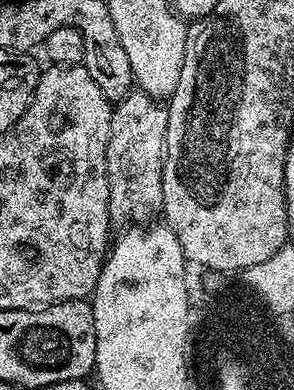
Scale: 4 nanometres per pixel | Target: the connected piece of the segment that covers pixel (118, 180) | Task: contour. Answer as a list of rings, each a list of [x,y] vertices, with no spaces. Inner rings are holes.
[[[133,91],[128,93],[112,110],[110,139],[106,147],[106,167],[110,183],[108,215],[113,226],[128,227],[133,223],[148,223],[152,216],[164,208],[162,179],[164,178],[164,152],[168,138],[168,110],[157,98],[148,93]]]

